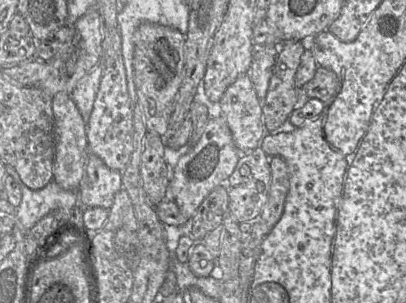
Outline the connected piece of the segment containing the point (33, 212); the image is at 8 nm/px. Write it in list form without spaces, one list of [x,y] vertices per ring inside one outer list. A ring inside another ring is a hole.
[[[55,181],[33,190],[21,184],[22,198],[15,217],[27,230],[54,210],[72,210],[78,203],[77,190],[65,190]]]

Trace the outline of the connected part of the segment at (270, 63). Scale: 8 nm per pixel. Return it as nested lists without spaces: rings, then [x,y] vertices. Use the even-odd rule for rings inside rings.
[[[281,43],[254,46],[252,63],[247,75],[260,100],[263,100],[267,93],[280,45]]]

